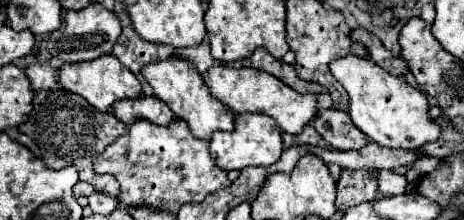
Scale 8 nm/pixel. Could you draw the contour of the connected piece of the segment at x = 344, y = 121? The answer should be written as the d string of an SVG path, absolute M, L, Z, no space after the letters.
M333 108L319 112L313 126L335 150L359 150L367 144L367 136L357 130L347 112Z

